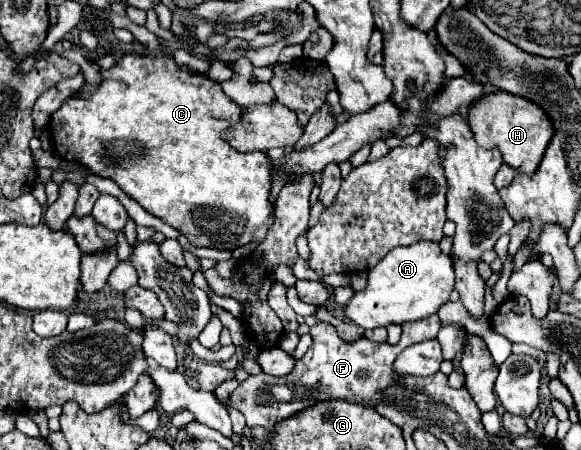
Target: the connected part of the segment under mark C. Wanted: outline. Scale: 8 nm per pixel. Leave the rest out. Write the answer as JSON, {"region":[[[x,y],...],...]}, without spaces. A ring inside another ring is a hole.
{"region":[[[132,52],[132,54],[122,56],[110,70],[102,70],[102,82],[98,86],[84,84],[76,94],[72,94],[72,98],[68,98],[68,102],[64,102],[52,114],[48,128],[52,132],[55,150],[60,154],[60,157],[64,156],[66,160],[76,160],[82,166],[90,168],[92,174],[114,180],[146,212],[150,212],[152,216],[164,220],[168,226],[176,228],[180,234],[184,234],[194,248],[204,246],[204,248],[218,248],[218,250],[234,250],[234,248],[244,246],[248,242],[262,242],[264,236],[266,236],[268,226],[272,224],[272,204],[268,200],[268,192],[270,192],[270,186],[272,186],[272,170],[270,170],[270,162],[268,162],[266,154],[256,154],[256,152],[240,154],[240,152],[232,150],[232,146],[228,146],[228,142],[224,142],[220,138],[220,130],[232,126],[232,122],[236,122],[236,118],[240,118],[240,106],[234,104],[222,92],[222,88],[216,82],[206,80],[200,74],[180,70],[174,64],[172,56],[154,56],[154,54],[136,54],[136,52]]]}

